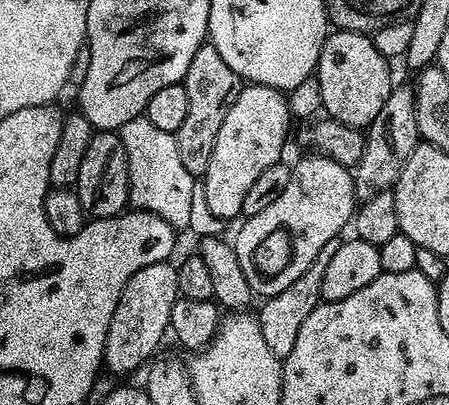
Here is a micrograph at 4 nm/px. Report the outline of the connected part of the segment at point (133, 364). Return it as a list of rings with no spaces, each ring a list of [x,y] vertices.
[[[172,261],[147,264],[147,268],[139,268],[139,272],[127,280],[127,288],[123,288],[119,304],[115,304],[111,328],[107,328],[103,366],[110,375],[140,371],[158,353],[157,345],[169,330],[171,308],[175,308],[178,288],[177,268]]]

